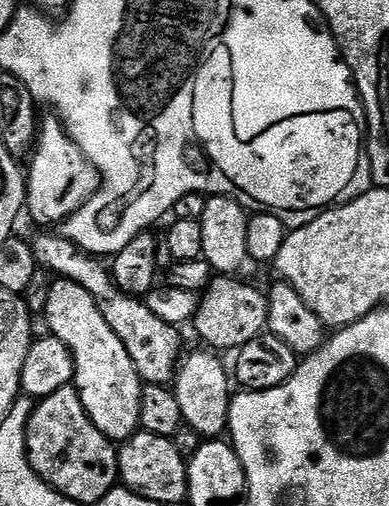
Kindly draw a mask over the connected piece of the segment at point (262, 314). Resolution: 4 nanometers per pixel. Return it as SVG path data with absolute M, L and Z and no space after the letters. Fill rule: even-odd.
M216 275L213 276L212 282L208 284L207 289L204 290L202 296L199 298L197 307L196 307L196 315L194 318L194 326L196 325L196 333L198 336L201 337L202 340L205 341L207 348L212 351L221 351L220 349L229 349L229 351L235 351L240 349L246 343L250 343L250 339L258 339L262 336L263 333L268 328L268 295L267 292L262 288L255 289L252 285L247 285L244 281L236 281L240 279L233 279L231 276L228 275Z

